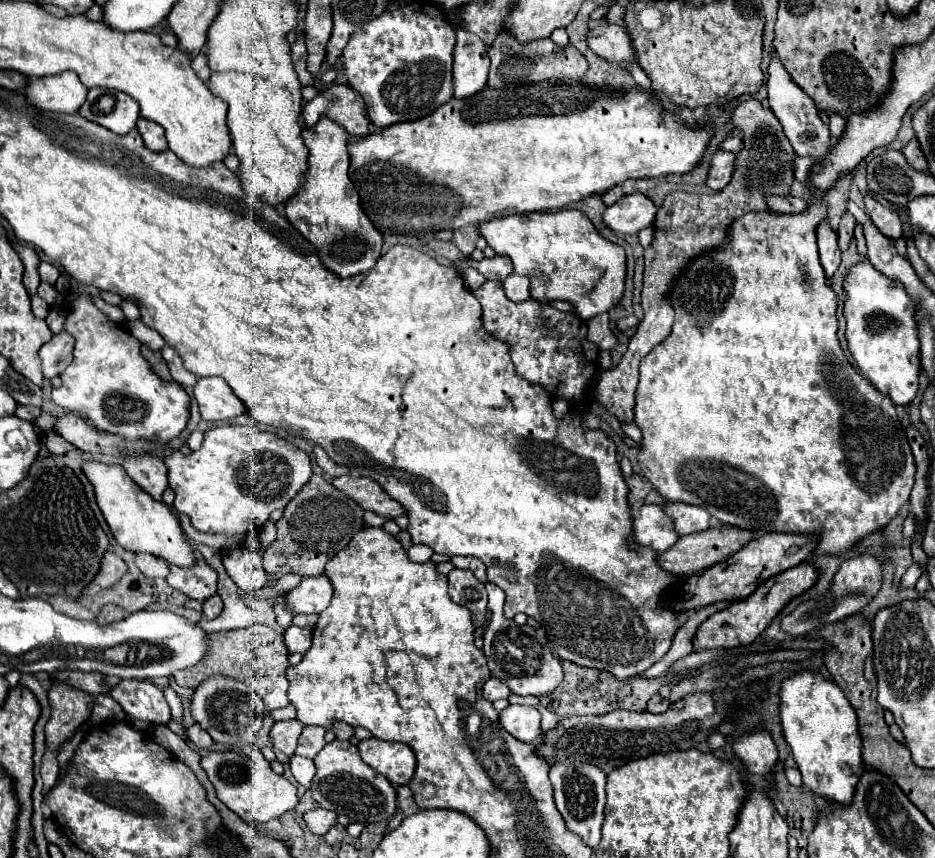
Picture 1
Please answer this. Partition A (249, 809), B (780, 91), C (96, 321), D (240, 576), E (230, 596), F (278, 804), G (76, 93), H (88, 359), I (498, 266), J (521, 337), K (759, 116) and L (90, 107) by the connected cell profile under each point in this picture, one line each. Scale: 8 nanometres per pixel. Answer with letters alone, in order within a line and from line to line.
A F
B
C H
D
E
G
I
J
K
L

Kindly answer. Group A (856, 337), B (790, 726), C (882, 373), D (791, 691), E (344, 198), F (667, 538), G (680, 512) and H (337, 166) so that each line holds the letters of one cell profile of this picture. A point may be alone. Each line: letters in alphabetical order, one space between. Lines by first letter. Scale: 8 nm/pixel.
A C
B D
E H
F
G

